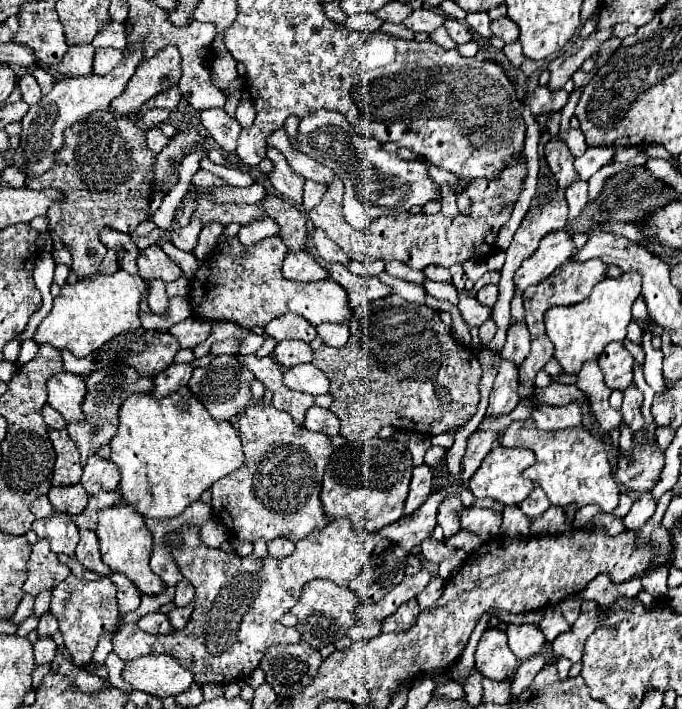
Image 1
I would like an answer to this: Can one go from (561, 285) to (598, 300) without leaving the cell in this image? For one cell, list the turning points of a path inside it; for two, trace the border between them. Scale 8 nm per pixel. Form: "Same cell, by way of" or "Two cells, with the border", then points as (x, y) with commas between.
Two cells, with the border (550, 340), (547, 337), (544, 322), (545, 311), (549, 307), (580, 303), (591, 294), (593, 287), (599, 281), (608, 276)

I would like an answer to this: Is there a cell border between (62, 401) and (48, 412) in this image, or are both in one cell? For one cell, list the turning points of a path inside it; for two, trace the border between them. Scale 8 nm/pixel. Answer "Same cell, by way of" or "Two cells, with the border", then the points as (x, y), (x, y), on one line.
Two cells, with the border (47, 404), (53, 407), (53, 409), (59, 411), (59, 413), (63, 415), (65, 421), (68, 424)

